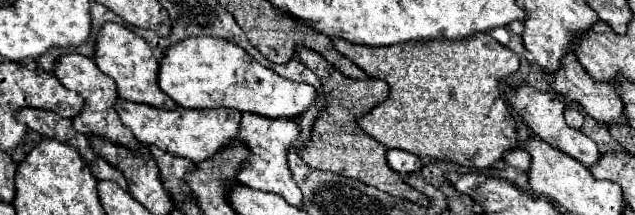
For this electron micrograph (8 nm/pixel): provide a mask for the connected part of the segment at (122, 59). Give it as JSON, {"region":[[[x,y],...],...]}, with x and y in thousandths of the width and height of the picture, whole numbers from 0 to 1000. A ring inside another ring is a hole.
{"region":[[[167,107],[157,144],[154,200],[151,200],[151,302],[173,349],[183,395],[186,395],[186,442],[195,470],[208,470],[208,479],[230,479],[239,498],[255,498],[255,507],[277,507],[277,470],[271,470],[261,433],[252,423],[249,405],[249,321],[252,321],[252,284],[243,265],[236,209],[214,163],[211,144],[205,144],[195,116],[186,107]]]}

